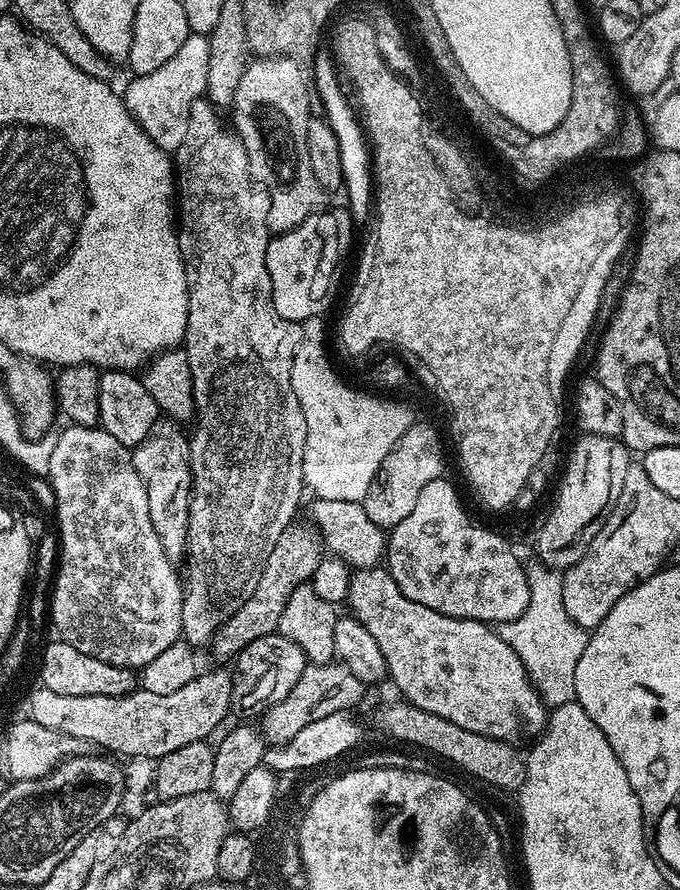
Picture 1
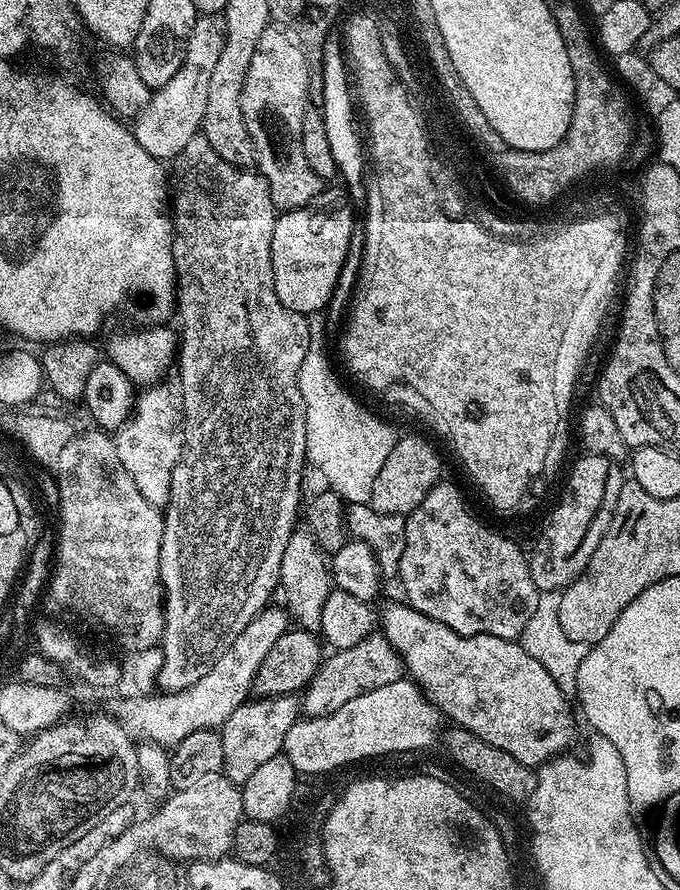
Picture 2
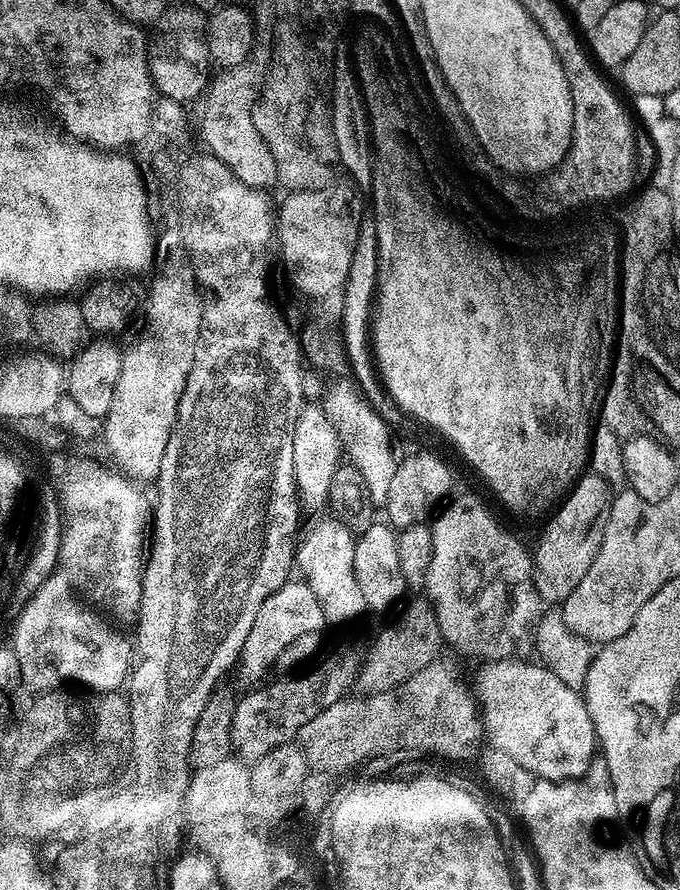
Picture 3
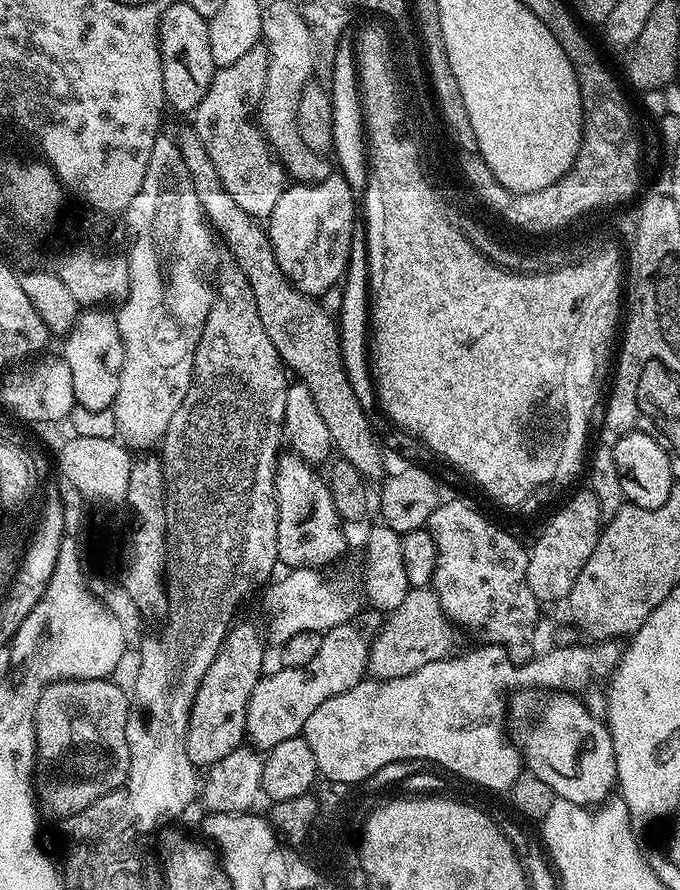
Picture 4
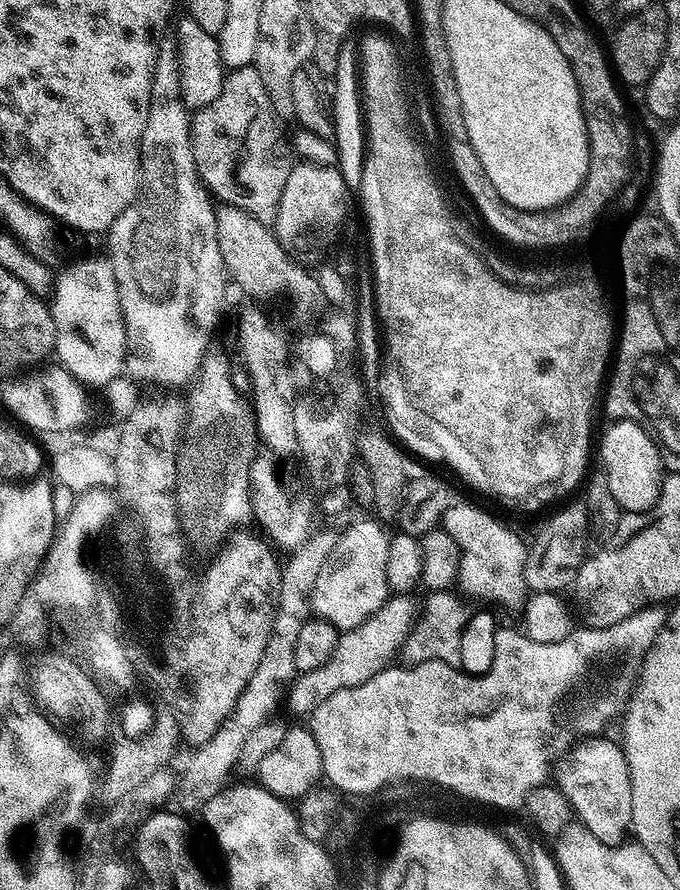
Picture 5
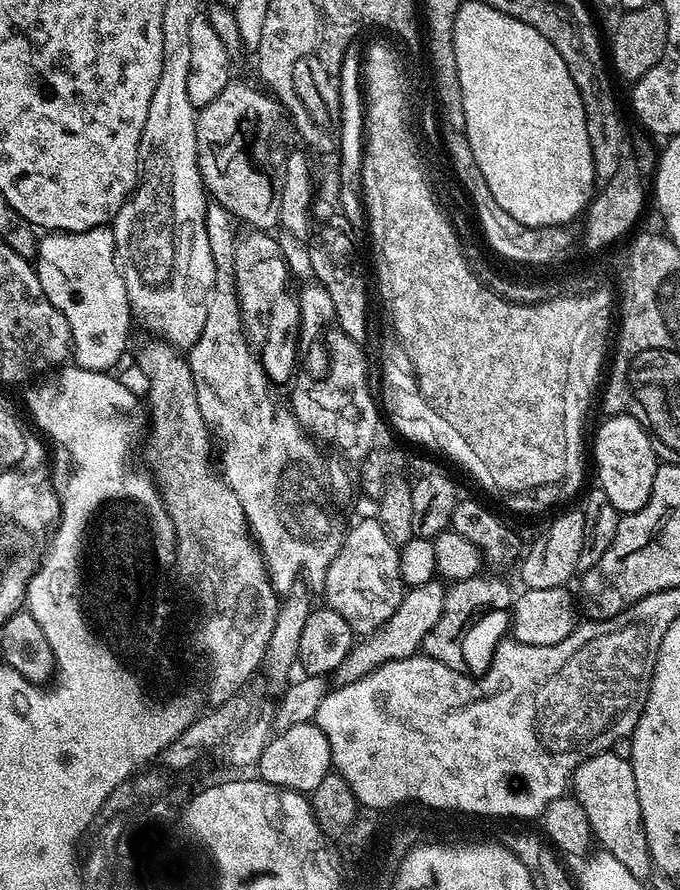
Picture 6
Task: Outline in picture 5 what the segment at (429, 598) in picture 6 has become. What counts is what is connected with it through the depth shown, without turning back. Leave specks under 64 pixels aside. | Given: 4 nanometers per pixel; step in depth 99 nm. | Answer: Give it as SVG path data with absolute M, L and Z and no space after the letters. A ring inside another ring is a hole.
M392 594L378 610L370 614L364 622L354 626L348 631L341 631L338 638L338 646L334 646L334 654L328 662L322 662L318 670L299 673L292 680L286 692L286 706L296 716L307 717L330 694L338 690L346 690L354 686L362 686L362 682L370 682L374 674L378 674L383 668L397 659L404 640L408 637L408 631L418 619L418 604L412 601L408 594Z

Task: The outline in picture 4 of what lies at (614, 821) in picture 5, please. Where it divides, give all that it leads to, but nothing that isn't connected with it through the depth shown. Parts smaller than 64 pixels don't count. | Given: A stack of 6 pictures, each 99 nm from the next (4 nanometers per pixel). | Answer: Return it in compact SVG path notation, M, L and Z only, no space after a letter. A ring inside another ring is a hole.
M552 694L518 739L527 771L550 786L553 797L565 804L600 806L617 787L616 759L608 725L572 694Z

